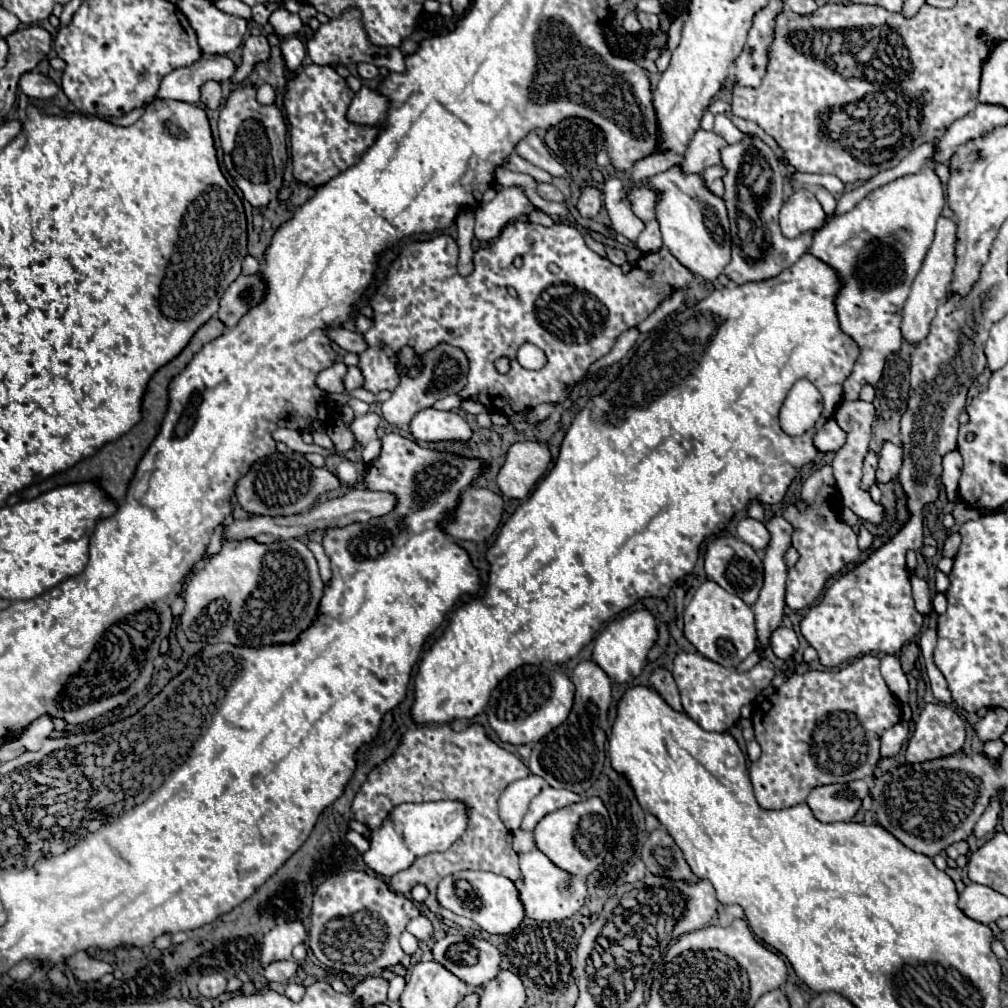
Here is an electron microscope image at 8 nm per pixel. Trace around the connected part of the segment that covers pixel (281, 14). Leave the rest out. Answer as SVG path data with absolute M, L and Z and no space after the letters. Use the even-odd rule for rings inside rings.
M279 2L277 8L273 10L273 14L271 14L271 18L269 18L269 24L273 26L273 30L275 30L279 36L299 34L301 26L303 26L299 14L293 14L293 12L285 10L283 2Z

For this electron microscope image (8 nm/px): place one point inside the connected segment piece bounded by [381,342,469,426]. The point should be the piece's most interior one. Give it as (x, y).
(443, 370)

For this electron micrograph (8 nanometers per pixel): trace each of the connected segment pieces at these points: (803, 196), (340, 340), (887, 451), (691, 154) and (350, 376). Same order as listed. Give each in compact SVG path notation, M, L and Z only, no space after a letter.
M797 188L781 208L781 230L787 238L795 238L807 230L825 224L825 212L809 188Z
M337 328L337 330L331 330L329 332L329 338L339 344L341 348L345 348L347 352L357 352L361 354L365 348L367 348L367 342L363 338L363 334L359 332L351 332L347 328Z
M885 442L879 452L879 468L877 468L877 482L891 482L901 470L903 450L893 442Z
M703 129L697 130L685 150L685 158L681 162L685 172L703 172L705 168L717 164L721 148L725 148L727 142L714 133Z
M351 366L349 372L347 372L347 376L345 376L345 390L347 390L347 392L353 392L353 390L359 388L361 384L363 384L363 374L361 374L361 370L359 370L357 366Z

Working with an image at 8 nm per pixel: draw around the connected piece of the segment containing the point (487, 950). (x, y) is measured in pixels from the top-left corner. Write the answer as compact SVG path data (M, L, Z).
M471 934L445 936L435 942L433 956L469 986L481 986L497 976L501 954L487 940Z

